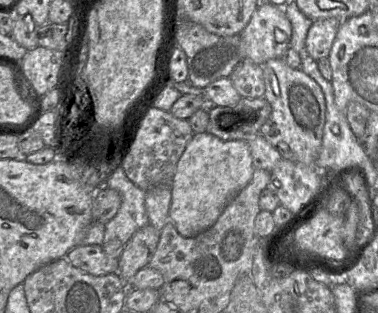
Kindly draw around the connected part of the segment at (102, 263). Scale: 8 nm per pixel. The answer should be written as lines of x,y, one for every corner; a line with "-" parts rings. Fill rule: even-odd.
78,245
65,258
74,267
93,276
118,273
119,260
106,255
101,245

